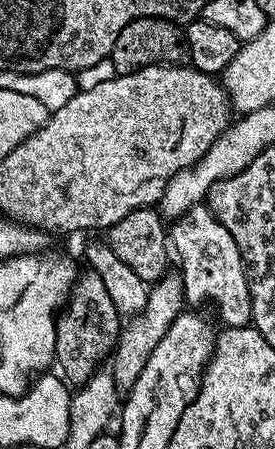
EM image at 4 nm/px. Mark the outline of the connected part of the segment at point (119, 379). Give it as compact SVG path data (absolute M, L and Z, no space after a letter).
M167 272L159 282L150 286L150 295L141 312L133 315L123 325L122 332L118 335L118 345L112 355L112 363L114 362L112 373L119 391L128 391L132 388L132 384L136 384L136 376L140 376L140 372L144 372L144 364L148 364L148 356L152 356L164 332L168 332L172 320L176 320L176 316L183 313L184 292L181 273Z

